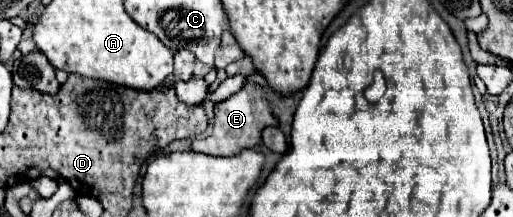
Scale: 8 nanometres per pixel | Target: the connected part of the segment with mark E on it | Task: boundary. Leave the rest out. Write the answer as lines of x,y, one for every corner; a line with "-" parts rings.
246,81
239,92
217,103
214,117
213,134
201,142
193,142
195,152
209,156
235,156
243,148
257,148
261,144
261,130
265,126
277,126
263,89
251,81

